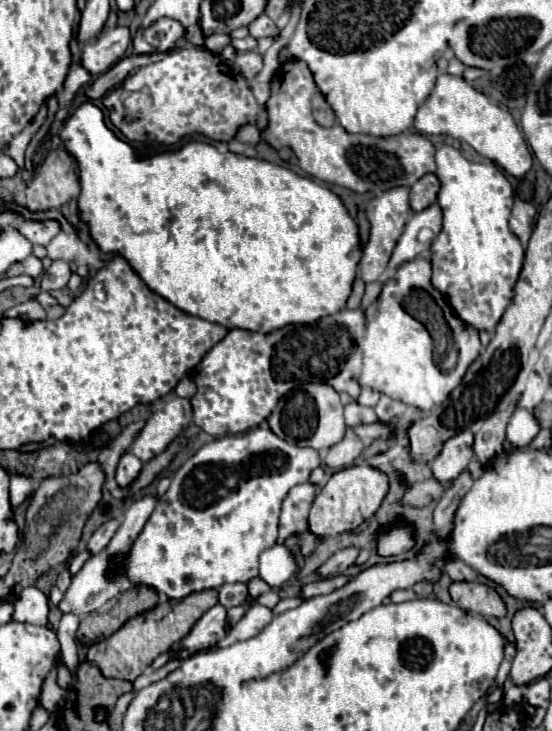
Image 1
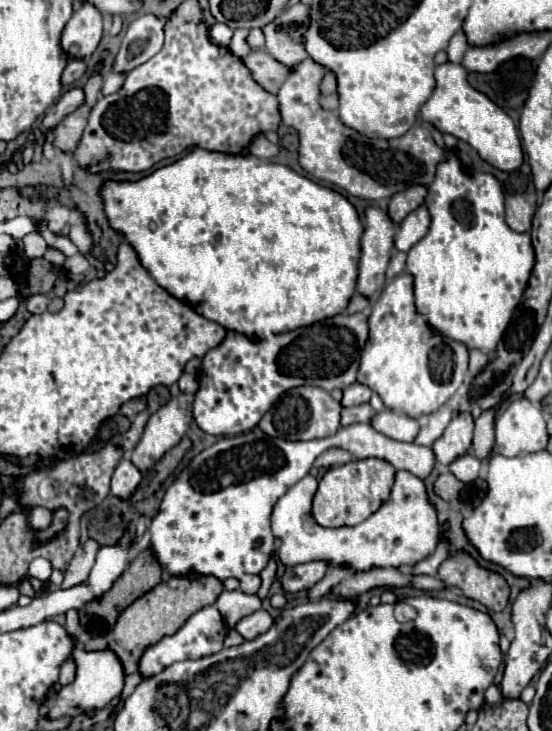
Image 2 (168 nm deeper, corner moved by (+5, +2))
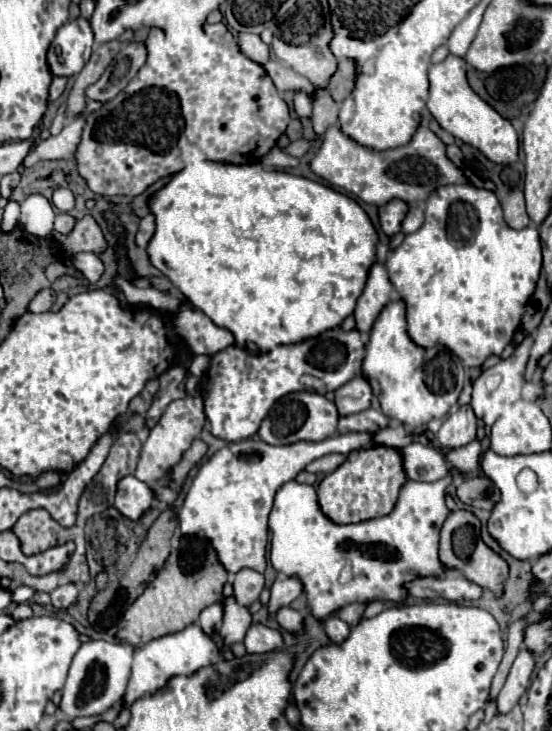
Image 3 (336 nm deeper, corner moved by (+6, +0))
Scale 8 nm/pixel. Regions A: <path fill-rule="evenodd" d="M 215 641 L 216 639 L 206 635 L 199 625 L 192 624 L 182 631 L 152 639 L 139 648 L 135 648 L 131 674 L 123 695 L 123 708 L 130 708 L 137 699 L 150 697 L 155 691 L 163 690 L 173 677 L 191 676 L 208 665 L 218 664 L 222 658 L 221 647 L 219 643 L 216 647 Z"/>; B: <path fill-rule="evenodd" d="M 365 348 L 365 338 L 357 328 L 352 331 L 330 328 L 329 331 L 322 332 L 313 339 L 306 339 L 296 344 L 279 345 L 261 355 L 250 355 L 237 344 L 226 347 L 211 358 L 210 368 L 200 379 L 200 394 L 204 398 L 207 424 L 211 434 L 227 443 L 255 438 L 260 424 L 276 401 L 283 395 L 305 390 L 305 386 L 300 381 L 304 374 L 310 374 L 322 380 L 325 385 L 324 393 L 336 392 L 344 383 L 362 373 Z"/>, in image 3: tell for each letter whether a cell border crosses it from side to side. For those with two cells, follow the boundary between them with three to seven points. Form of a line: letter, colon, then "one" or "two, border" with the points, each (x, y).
A: one
B: one

